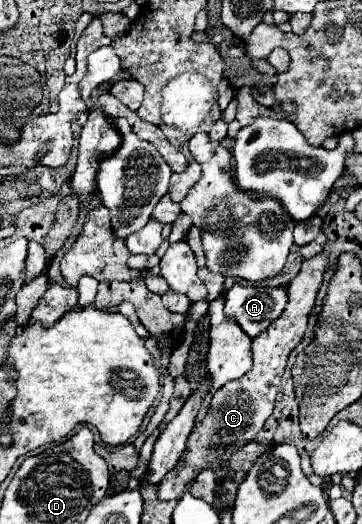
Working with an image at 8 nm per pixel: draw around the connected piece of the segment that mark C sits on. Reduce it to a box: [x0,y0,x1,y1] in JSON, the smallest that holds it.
[158,255,328,499]

